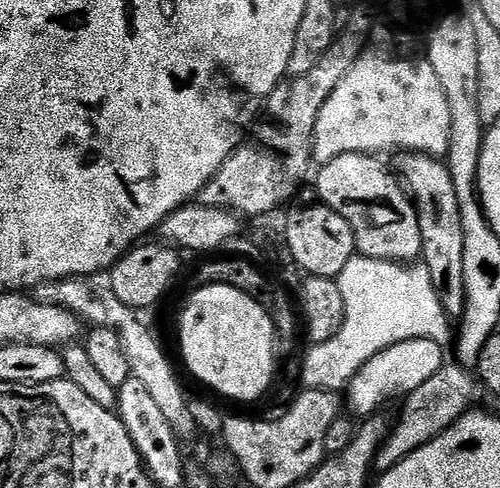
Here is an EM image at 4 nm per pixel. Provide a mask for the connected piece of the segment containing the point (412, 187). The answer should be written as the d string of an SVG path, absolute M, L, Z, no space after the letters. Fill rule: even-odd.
M401 152L395 157L395 160L396 164L394 163L394 171L397 177L399 177L399 179L406 185L407 191L410 193L416 206L416 213L418 214L418 230L422 234L422 250L420 251L422 263L425 268L430 270L430 278L434 282L434 290L442 302L442 310L444 311L445 315L448 316L449 321L459 321L460 315L464 313L464 307L466 306L466 276L462 270L462 258L466 254L466 234L462 230L462 210L460 209L460 204L458 202L458 194L454 188L454 178L450 176L450 170L448 169L447 163L445 163L443 159L435 156L427 156L421 152Z

